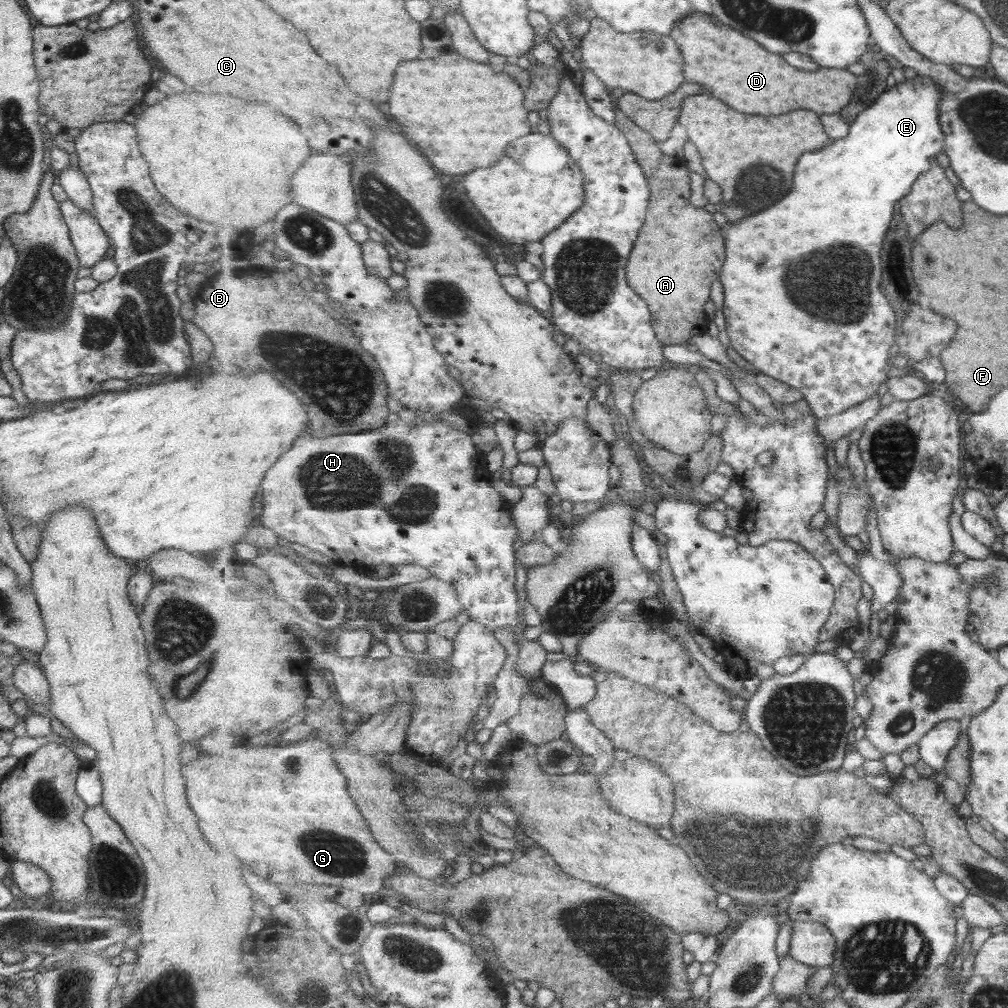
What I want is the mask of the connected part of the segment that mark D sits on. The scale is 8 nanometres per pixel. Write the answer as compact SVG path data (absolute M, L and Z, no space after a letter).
M698 11L682 16L670 34L686 60L683 76L687 82L703 84L731 108L747 114L787 114L799 109L837 114L850 106L858 88L858 76L848 69L824 68L809 72L787 64L781 56L765 50L757 40L739 29Z

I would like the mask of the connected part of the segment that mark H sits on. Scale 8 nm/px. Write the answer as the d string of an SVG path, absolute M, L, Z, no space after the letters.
M437 416L435 420L425 420L425 417L418 417L417 426L411 426L403 420L391 423L388 422L371 432L363 434L341 434L341 436L329 436L329 438L311 438L303 436L297 440L291 448L291 452L283 454L283 460L267 472L263 480L263 512L261 512L261 524L271 528L277 536L287 541L296 542L307 546L315 552L316 558L328 565L351 566L358 570L369 565L389 565L392 567L401 564L420 565L426 568L431 575L452 584L459 593L463 613L470 618L485 625L490 630L500 628L512 628L514 631L521 622L519 615L519 596L517 596L517 578L515 578L516 551L515 540L520 539L520 530L514 523L512 511L514 506L511 503L505 504L503 496L491 486L489 482L489 471L487 464L479 460L479 452L475 450L475 444L467 432L461 432L450 425L448 416Z

